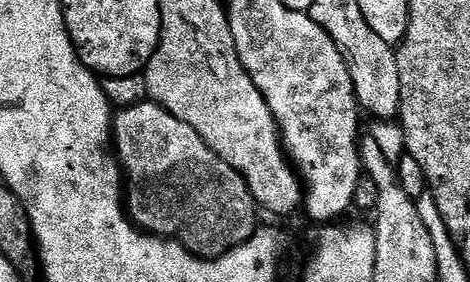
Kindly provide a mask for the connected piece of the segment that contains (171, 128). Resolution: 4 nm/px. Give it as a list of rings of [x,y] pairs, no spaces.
[[[143,102],[114,112],[112,148],[124,173],[128,187],[124,192],[124,204],[128,215],[143,233],[177,240],[194,256],[203,260],[215,260],[236,246],[246,244],[260,227],[260,209],[254,203],[244,178],[188,122],[180,122],[168,110],[153,102]]]

